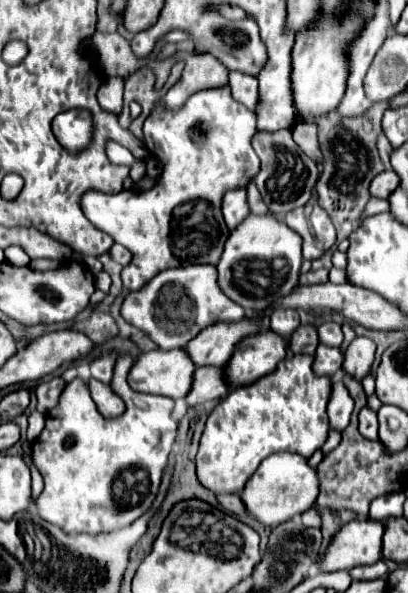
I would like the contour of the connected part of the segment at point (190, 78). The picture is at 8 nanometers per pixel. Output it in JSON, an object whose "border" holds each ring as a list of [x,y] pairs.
{"border":[[[187,55],[181,79],[167,91],[161,103],[165,109],[181,109],[181,105],[185,105],[189,95],[195,91],[227,85],[227,75],[229,69],[221,65],[213,55]]]}

